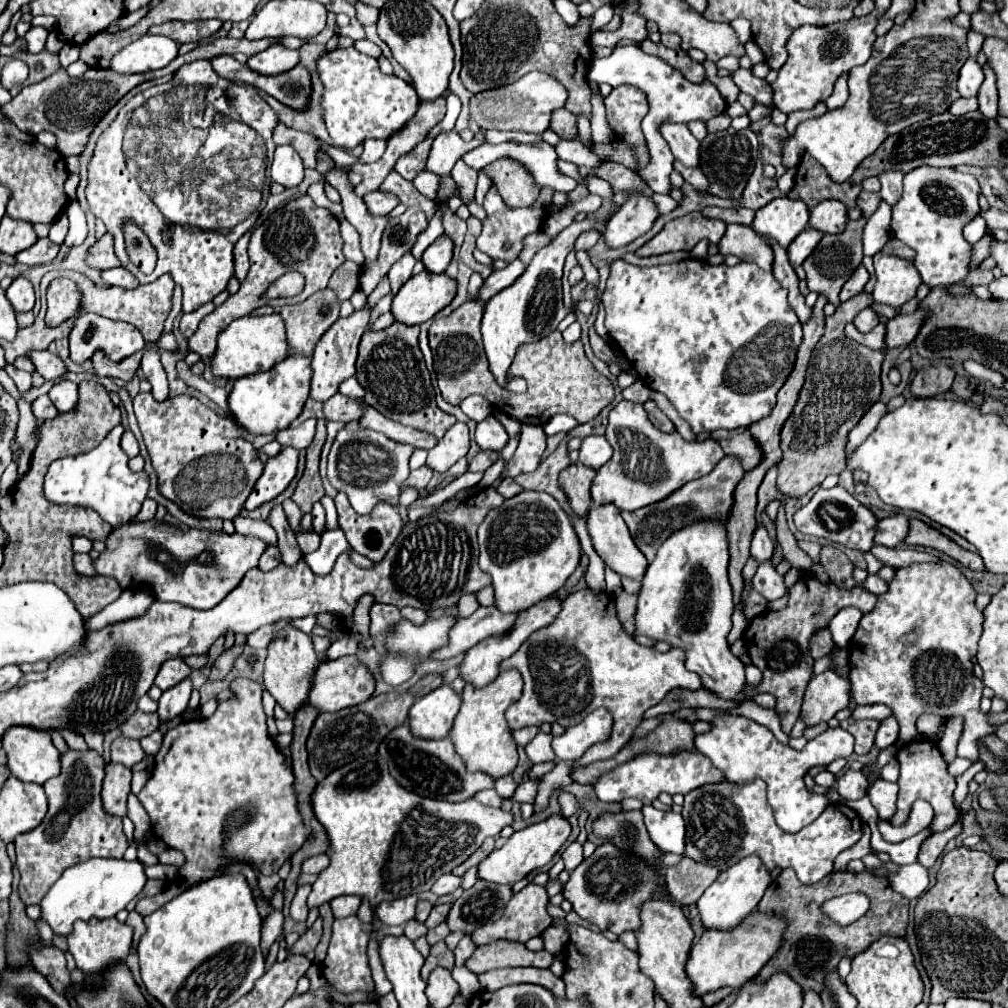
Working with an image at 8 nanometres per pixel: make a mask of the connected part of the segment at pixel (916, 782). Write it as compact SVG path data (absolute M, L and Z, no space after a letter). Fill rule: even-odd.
M913 739L907 741L905 745L899 747L895 759L899 761L901 767L901 777L897 781L899 785L899 799L897 799L897 813L893 815L891 823L905 823L905 815L909 813L909 807L913 805L915 799L925 799L931 803L931 807L935 809L935 819L931 823L933 831L945 831L949 829L957 819L959 819L959 811L957 805L953 801L953 791L955 791L955 777L949 775L945 761L941 759L941 751L937 747L937 743L929 741L929 739Z

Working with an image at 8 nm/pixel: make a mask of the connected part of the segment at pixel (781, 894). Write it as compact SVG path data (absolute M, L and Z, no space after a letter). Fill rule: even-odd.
M787 867L767 887L767 891L765 891L765 895L757 907L759 907L759 911L773 911L773 913L785 915L785 919L789 919L789 927L785 931L781 951L777 951L777 957L773 957L761 969L757 983L765 983L765 981L769 981L771 975L783 971L803 989L803 995L807 991L815 991L817 995L821 995L827 975L837 969L837 965L843 957L853 959L857 953L865 951L873 941L877 941L883 935L905 937L909 899L895 893L885 877L869 875L863 871L861 873L833 871L823 881L819 881L817 885L803 885L795 877L795 873ZM853 891L869 897L869 901L871 901L869 911L861 919L857 919L857 923L851 923L849 927L835 925L831 919L827 919L827 915L823 915L821 905L827 899L845 895L845 893L853 893Z

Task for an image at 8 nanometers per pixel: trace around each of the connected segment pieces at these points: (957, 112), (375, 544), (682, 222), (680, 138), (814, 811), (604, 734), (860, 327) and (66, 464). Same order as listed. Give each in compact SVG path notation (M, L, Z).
M961 97L951 105L951 107L948 109L948 112L957 117L961 117L961 115L965 115L977 109L978 109L977 97L969 98Z
M343 491L337 493L335 497L335 507L337 507L337 521L339 527L343 529L349 545L359 553L369 557L371 561L381 561L385 557L385 551L389 551L389 547L393 545L393 541L397 539L397 535L403 529L403 519L397 511L397 507L389 505L389 503L377 503L377 507L369 513L369 515L357 515L347 499L347 495Z
M689 213L685 217L669 221L661 233L657 233L649 243L639 247L635 255L649 257L649 255L661 255L669 251L691 251L701 239L707 239L709 243L719 243L719 239L725 235L725 223L719 219L709 219L703 213Z
M661 123L659 131L667 141L675 159L679 159L685 167L697 167L699 159L699 141L691 135L687 125L683 123Z
M717 717L713 729L705 735L695 737L695 747L707 755L719 771L723 771L725 781L743 783L753 781L755 777L763 779L769 787L769 805L773 807L777 825L789 833L803 829L813 823L823 809L829 805L827 797L815 797L807 791L803 775L815 765L827 765L833 759L847 759L853 753L853 735L845 733L841 727L827 729L823 735L817 735L815 741L809 741L803 751L795 751L787 745L781 745L773 733L745 717Z
M603 707L589 713L585 721L569 727L561 737L553 737L551 747L555 751L555 757L561 761L579 759L591 745L609 737L611 723L611 715L609 711L603 711Z
M863 309L855 319L853 319L853 325L855 325L855 329L857 331L861 331L861 333L869 333L875 325L879 323L879 319L877 319L877 315L875 315L875 311L873 309Z
M117 425L93 451L63 457L51 463L47 477L45 477L45 497L59 505L83 505L95 509L113 529L131 523L133 517L139 513L147 489L149 489L149 475L145 471L133 473L127 467L129 457L119 447L123 435L123 425Z

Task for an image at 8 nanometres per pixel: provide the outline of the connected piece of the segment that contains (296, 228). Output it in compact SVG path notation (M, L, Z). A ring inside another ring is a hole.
M301 195L291 199L285 207L277 209L275 213L265 219L251 237L249 243L249 257L251 257L251 269L247 273L247 279L241 283L241 289L231 295L223 305L219 305L209 317L205 317L199 323L199 329L189 337L187 351L193 351L201 355L201 359L209 359L215 355L217 349L217 335L235 319L249 315L253 309L267 305L283 307L287 303L299 303L305 301L311 293L325 289L329 283L329 277L333 271L345 263L343 257L343 239L339 233L339 221L329 209L317 207L309 195ZM287 271L299 271L305 275L305 287L299 295L291 299L265 299L265 291L273 281L277 281Z

